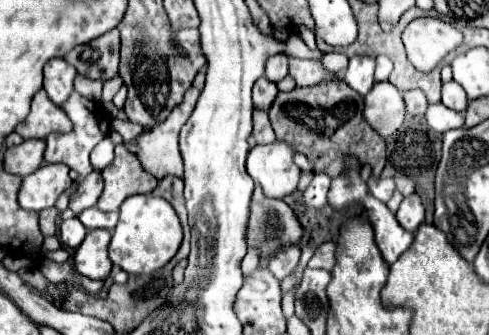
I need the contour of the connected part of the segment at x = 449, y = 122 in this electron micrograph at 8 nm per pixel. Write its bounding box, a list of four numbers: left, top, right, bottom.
[425,103,465,133]

